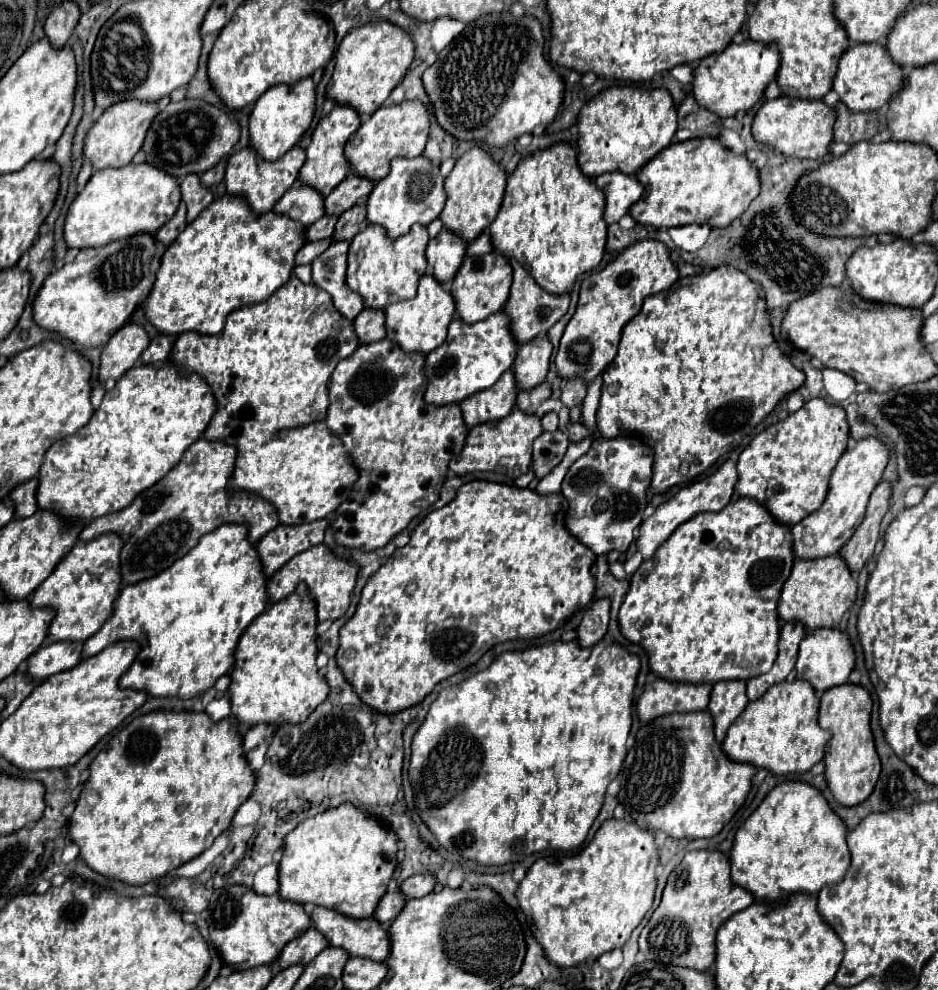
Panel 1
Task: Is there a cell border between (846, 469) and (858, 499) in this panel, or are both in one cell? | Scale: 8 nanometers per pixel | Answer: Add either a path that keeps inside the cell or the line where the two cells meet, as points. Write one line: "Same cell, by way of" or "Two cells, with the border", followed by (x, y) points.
Same cell, by way of (841, 484)

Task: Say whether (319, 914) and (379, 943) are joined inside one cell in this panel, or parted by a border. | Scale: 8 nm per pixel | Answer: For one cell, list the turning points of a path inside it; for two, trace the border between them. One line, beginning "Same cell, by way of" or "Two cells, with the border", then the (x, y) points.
Same cell, by way of (334, 924), (348, 926)

